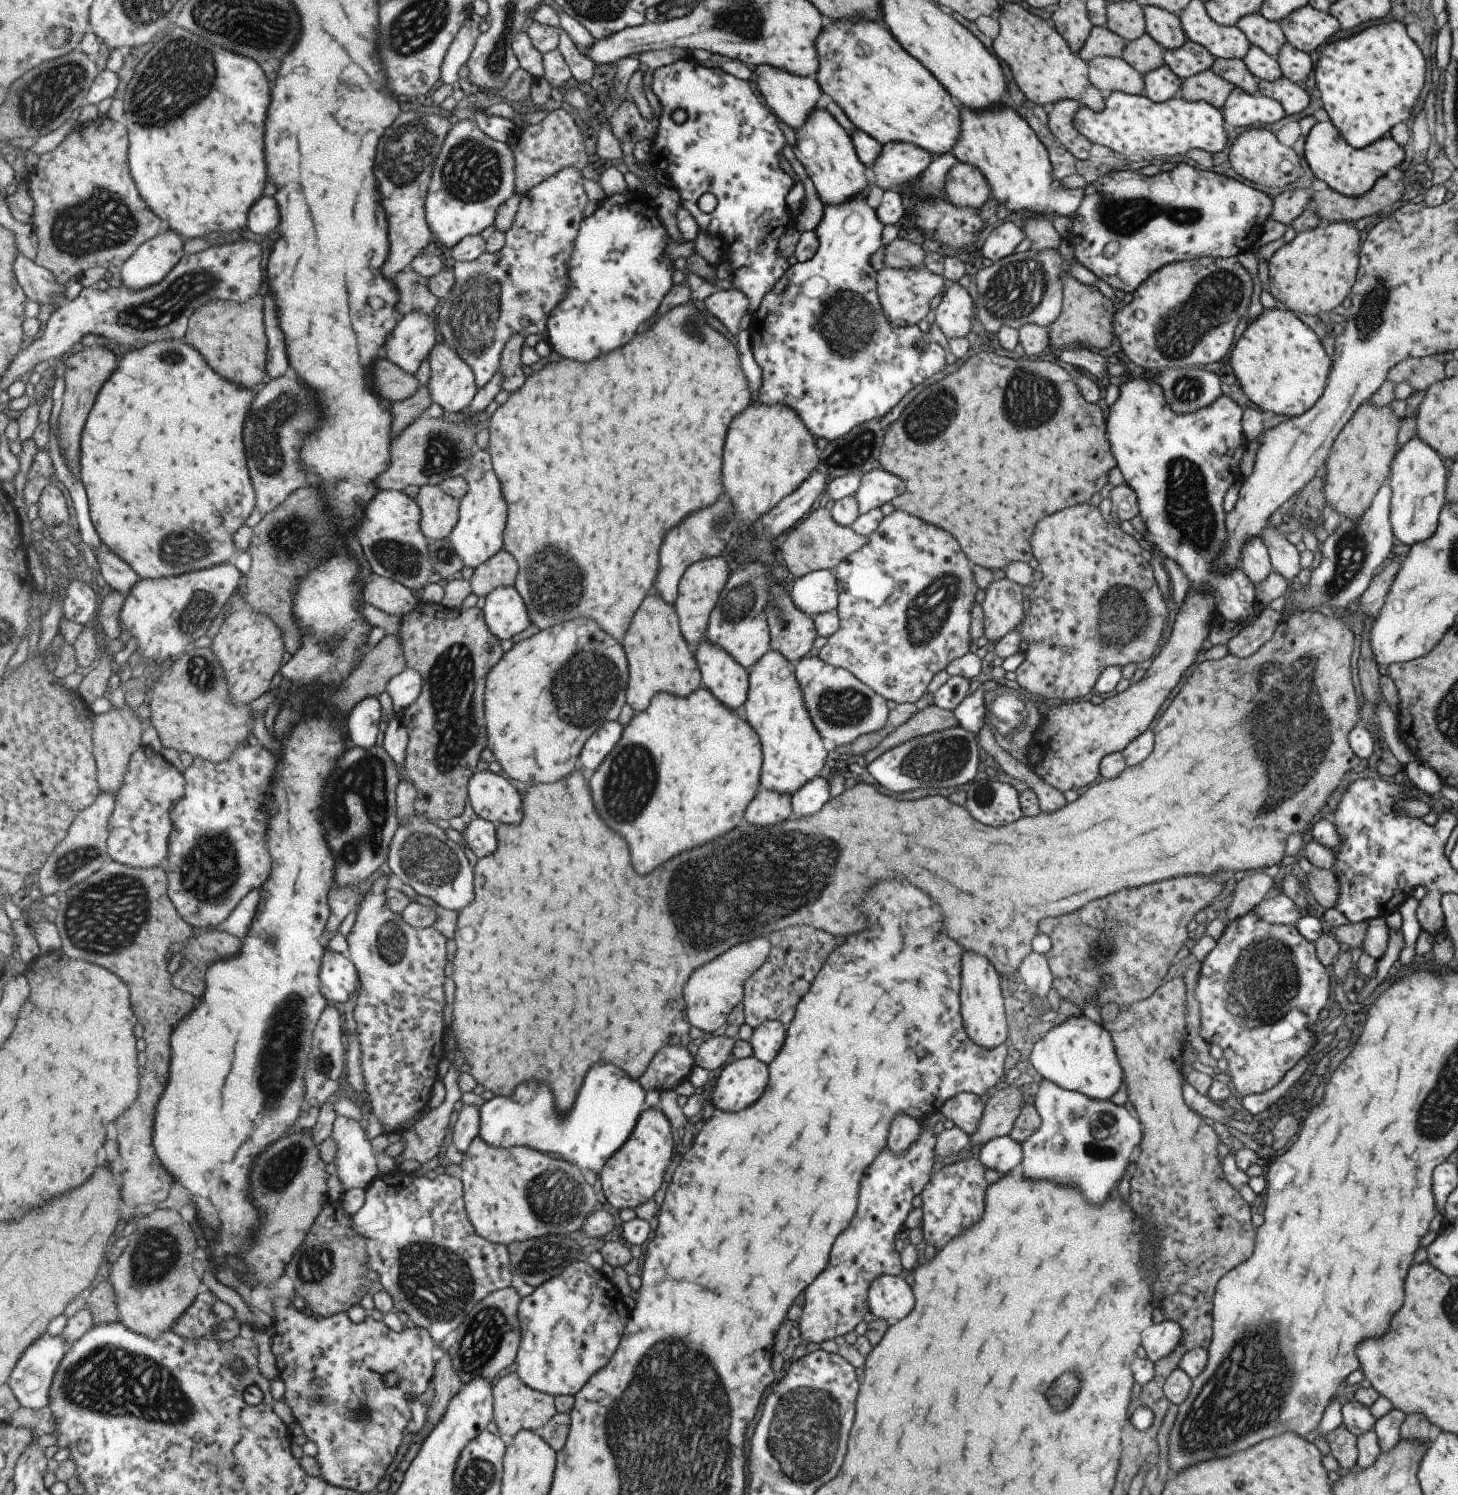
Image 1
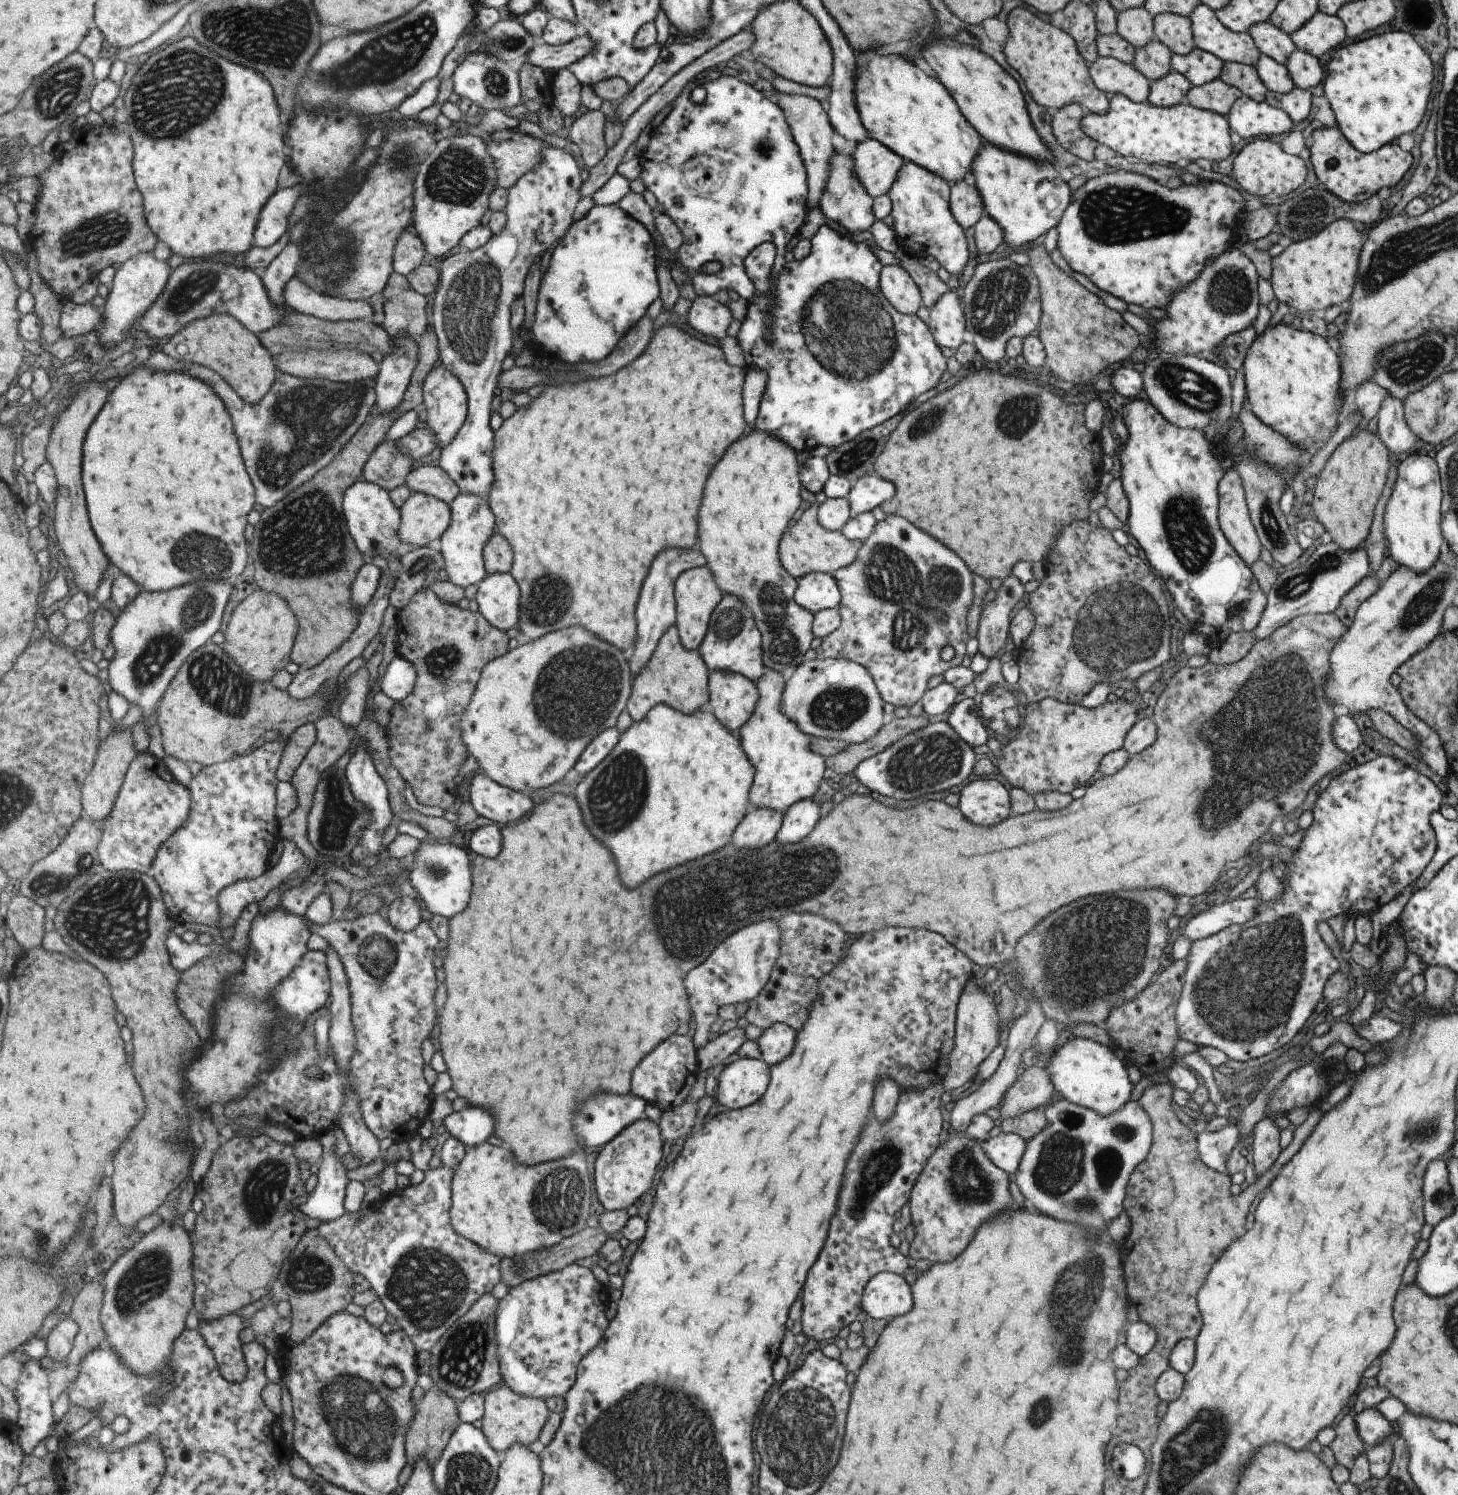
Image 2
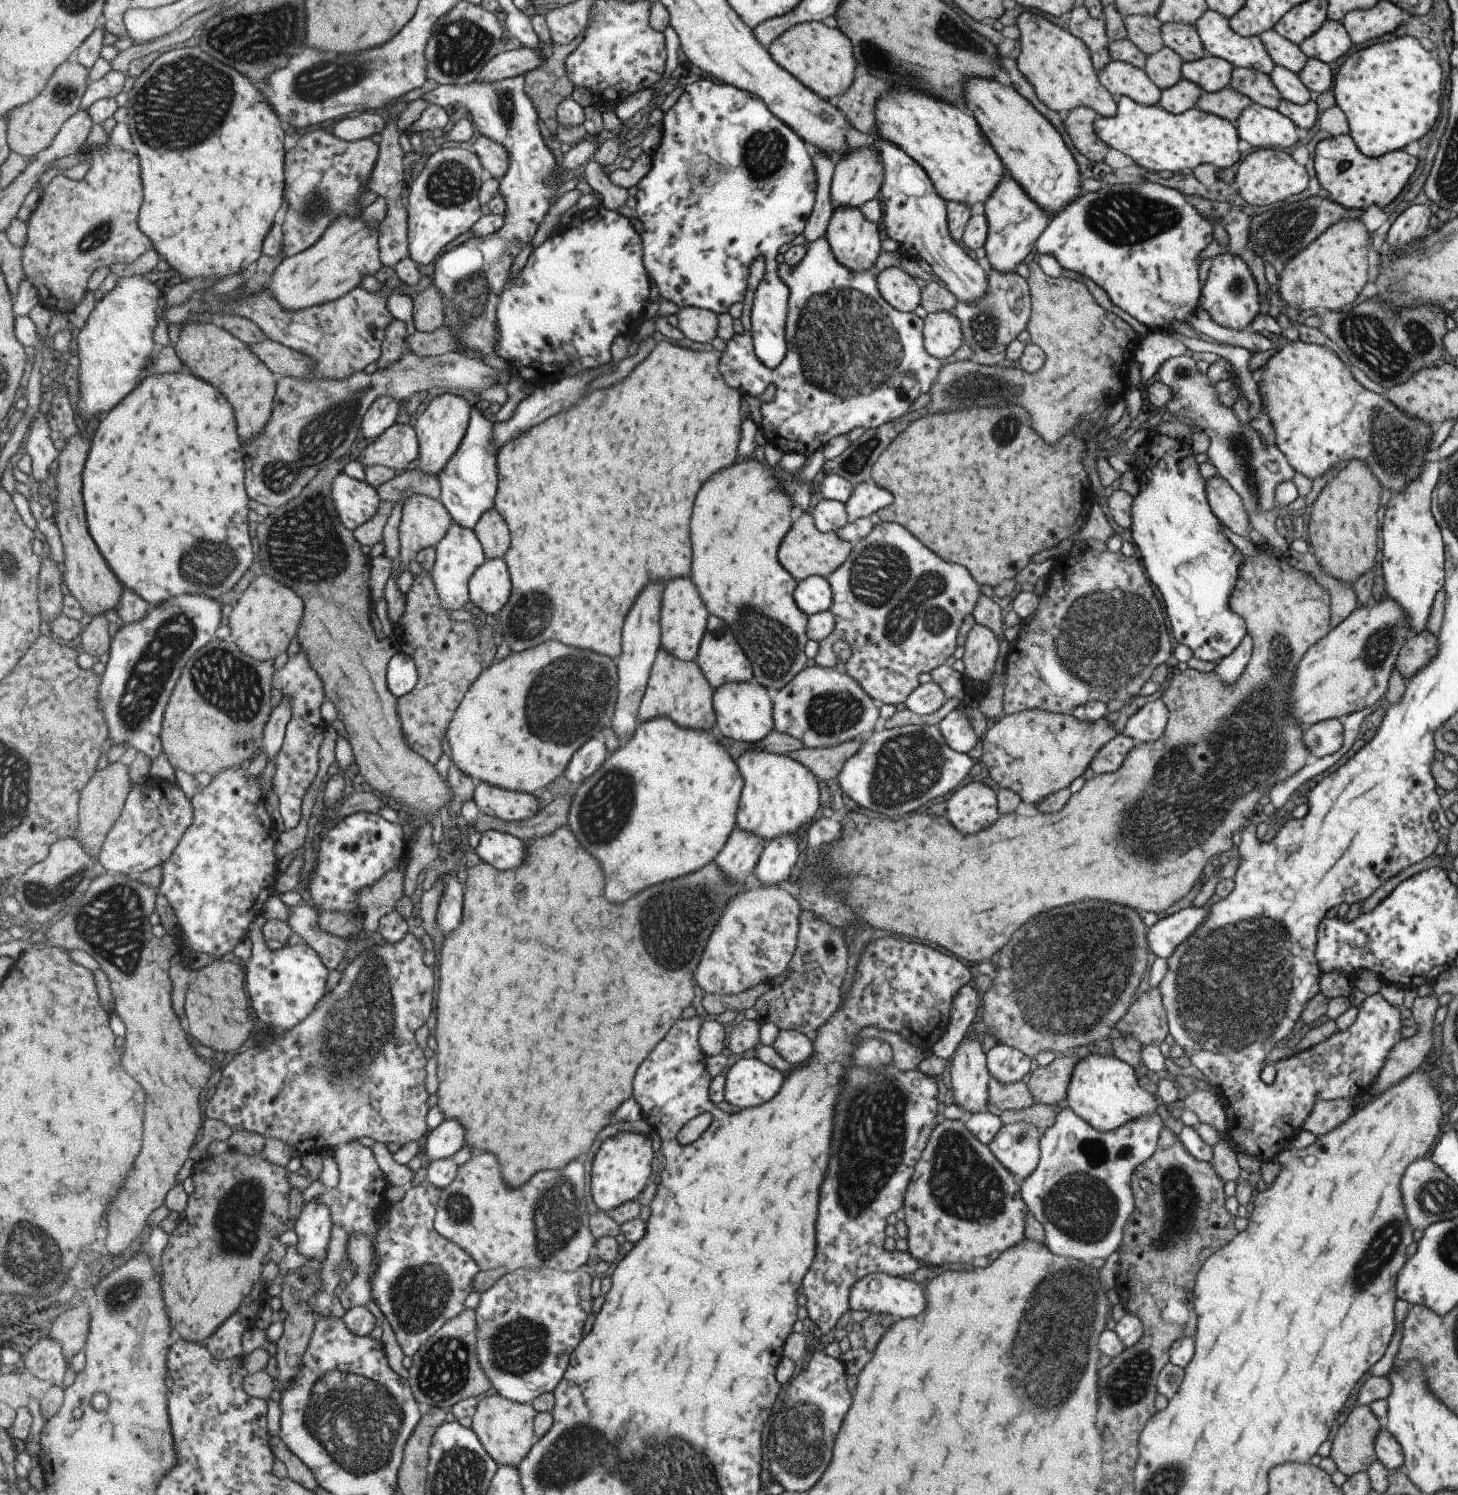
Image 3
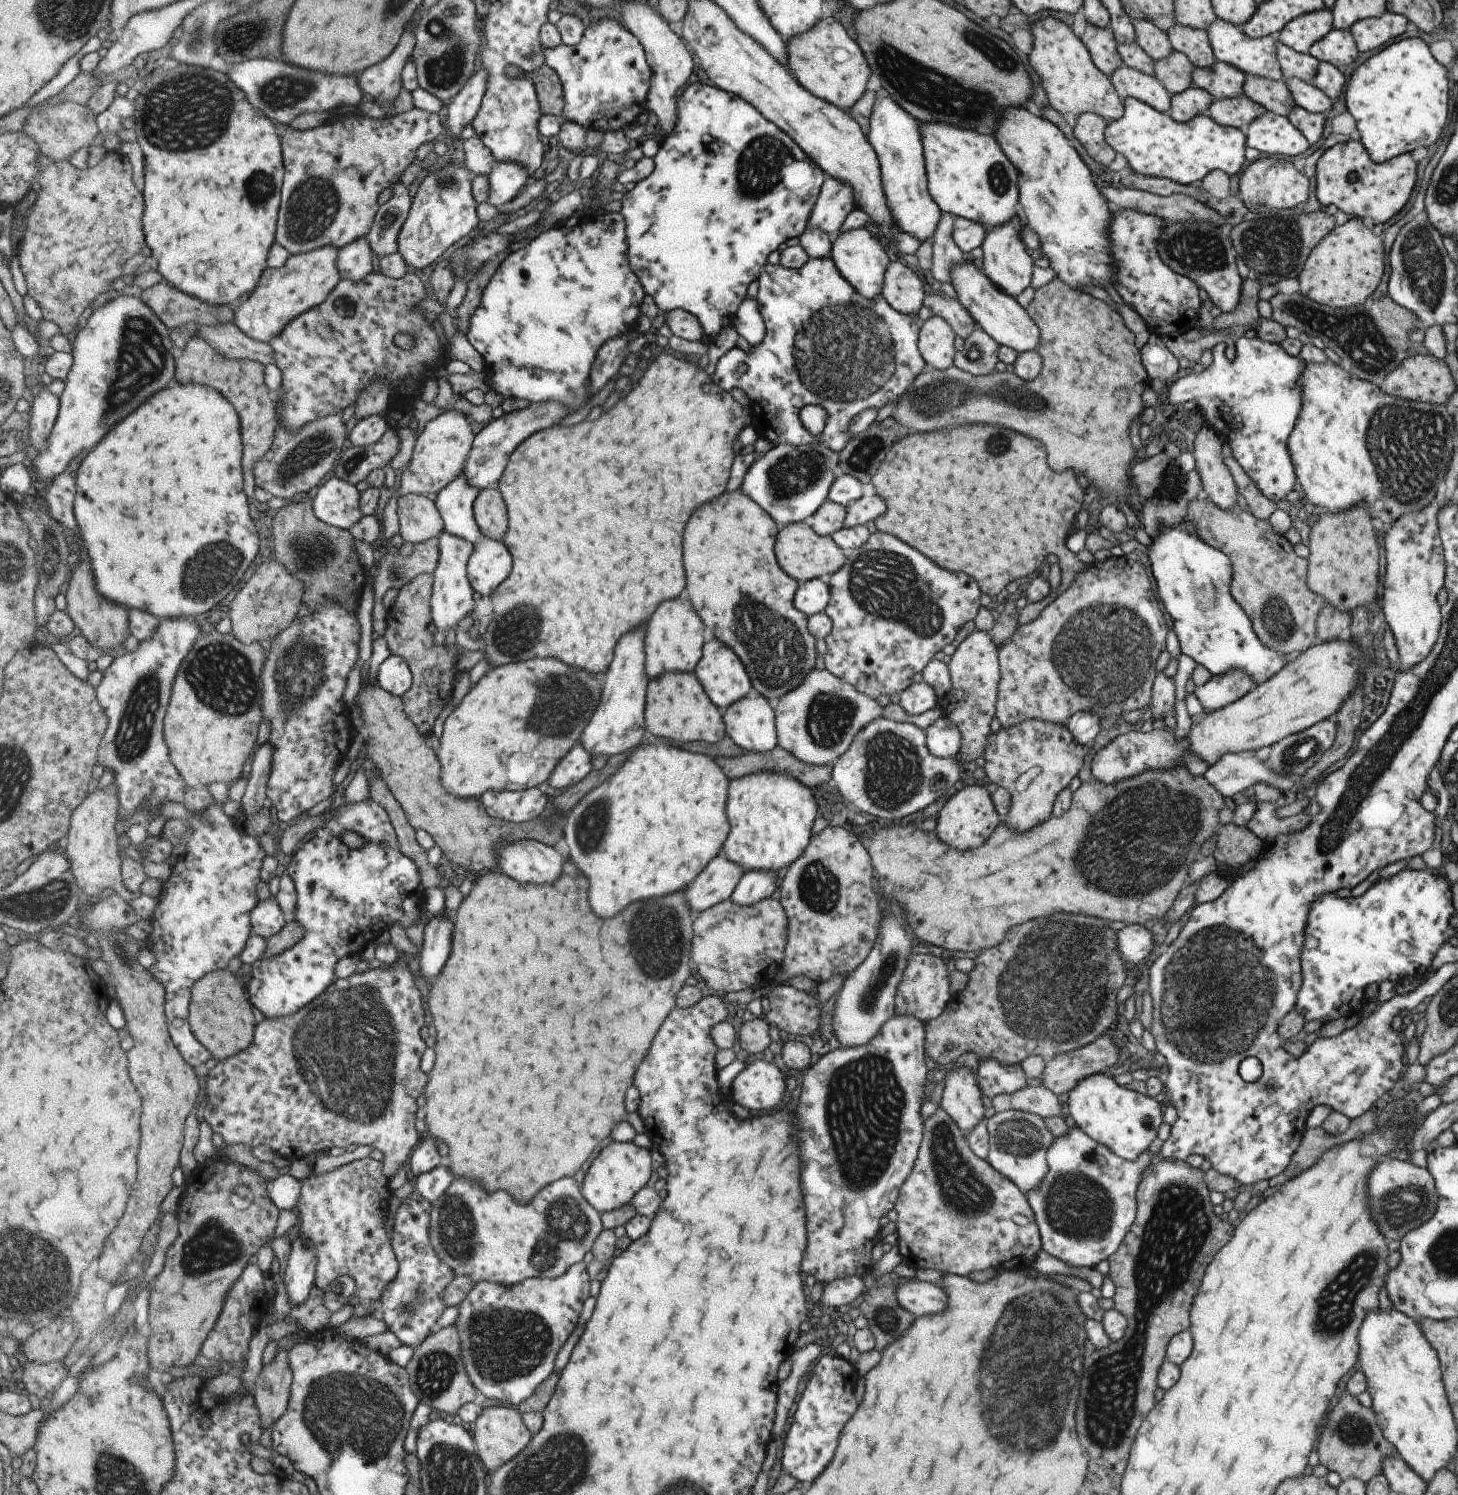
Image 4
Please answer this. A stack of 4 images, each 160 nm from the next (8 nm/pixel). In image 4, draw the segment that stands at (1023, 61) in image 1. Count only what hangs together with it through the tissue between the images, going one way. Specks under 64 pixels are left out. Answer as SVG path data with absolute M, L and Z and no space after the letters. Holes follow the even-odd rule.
M1047 17L1031 22L1029 32L1033 36L1033 44L1031 52L1027 54L1027 64L1037 74L1045 98L1053 110L1061 115L1069 113L1076 117L1089 112L1097 114L1107 122L1123 116L1122 101L1117 97L1108 76L1095 68L1087 48L1069 26Z

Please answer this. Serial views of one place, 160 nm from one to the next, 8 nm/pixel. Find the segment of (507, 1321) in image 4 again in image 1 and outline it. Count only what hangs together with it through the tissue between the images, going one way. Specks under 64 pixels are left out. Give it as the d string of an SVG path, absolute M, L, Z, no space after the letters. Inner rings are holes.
M582 1256L568 1264L561 1274L537 1287L528 1297L523 1297L519 1316L522 1324L522 1344L516 1360L516 1371L521 1380L535 1390L556 1397L575 1397L586 1387L591 1377L613 1358L615 1348L619 1346L619 1338L625 1331L623 1326L627 1324L629 1312L623 1308L623 1300L617 1288Z

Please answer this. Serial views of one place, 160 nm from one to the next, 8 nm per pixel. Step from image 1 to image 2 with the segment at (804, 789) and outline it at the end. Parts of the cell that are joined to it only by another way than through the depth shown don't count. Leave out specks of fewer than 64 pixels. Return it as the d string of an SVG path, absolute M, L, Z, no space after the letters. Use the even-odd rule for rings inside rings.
M820 797L809 800L799 800L797 804L791 804L791 807L787 808L787 812L782 814L783 819L781 820L781 826L779 826L779 830L777 830L777 835L774 839L781 848L787 846L787 844L799 842L801 838L805 838L805 836L813 830L813 826L815 826L819 819L820 801Z

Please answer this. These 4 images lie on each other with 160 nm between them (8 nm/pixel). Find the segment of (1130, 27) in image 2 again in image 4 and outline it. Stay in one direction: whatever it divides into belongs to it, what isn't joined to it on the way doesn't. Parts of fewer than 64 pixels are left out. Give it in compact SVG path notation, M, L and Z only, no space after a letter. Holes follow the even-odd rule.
M1133 20L1132 26L1135 32L1136 43L1151 61L1163 60L1173 52L1167 34L1156 28L1147 20Z

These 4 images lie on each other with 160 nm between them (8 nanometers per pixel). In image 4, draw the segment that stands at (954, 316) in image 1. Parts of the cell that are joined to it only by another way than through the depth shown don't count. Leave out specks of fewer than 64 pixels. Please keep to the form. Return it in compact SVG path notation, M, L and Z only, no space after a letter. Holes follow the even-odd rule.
M932 315L921 324L917 346L919 356L928 368L946 370L952 366L955 334L939 316Z

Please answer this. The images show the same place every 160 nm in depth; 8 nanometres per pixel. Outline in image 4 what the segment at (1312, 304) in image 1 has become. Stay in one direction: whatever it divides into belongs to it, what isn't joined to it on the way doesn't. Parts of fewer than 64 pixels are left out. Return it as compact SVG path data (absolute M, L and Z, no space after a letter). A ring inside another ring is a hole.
M1351 217L1345 224L1335 226L1325 234L1307 256L1302 272L1296 278L1299 292L1308 300L1333 309L1347 309L1363 304L1383 276L1383 243L1380 237L1372 233L1366 221Z

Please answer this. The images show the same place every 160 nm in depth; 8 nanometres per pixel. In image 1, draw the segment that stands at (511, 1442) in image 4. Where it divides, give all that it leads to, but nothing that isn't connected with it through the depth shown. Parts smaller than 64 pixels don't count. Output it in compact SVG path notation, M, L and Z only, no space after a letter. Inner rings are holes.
M517 1371L505 1375L494 1386L494 1422L502 1436L513 1438L518 1432L527 1429L540 1432L557 1413L556 1396L527 1386Z

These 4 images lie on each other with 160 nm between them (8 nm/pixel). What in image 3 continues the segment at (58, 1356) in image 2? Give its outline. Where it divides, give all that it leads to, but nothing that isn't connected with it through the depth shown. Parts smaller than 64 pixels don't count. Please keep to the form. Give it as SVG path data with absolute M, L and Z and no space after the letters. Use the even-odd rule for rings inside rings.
M48 1334L25 1354L24 1366L37 1378L62 1386L69 1362L64 1355L63 1345Z

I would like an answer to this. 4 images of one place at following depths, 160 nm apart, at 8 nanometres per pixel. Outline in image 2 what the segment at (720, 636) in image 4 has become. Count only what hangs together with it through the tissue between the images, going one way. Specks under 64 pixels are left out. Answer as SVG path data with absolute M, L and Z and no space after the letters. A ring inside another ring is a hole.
M753 429L737 442L733 442L721 456L719 464L711 470L699 506L699 550L705 554L707 566L722 595L735 596L745 604L761 636L761 664L764 670L775 670L779 676L789 678L793 670L804 662L804 654L812 639L812 615L793 601L796 580L779 563L779 540L787 530L793 514L801 504L797 458L793 448L767 432Z

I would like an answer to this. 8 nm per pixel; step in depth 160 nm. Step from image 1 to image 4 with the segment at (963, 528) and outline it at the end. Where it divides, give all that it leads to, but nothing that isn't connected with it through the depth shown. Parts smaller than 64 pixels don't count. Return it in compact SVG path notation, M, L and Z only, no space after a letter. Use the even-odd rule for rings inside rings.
M965 424L925 434L909 432L901 442L889 448L871 478L875 493L887 504L885 514L874 520L874 526L877 532L889 532L919 550L937 566L951 572L965 572L977 582L981 594L993 599L1009 582L1025 578L1037 570L1047 554L1055 554L1060 569L1058 588L1043 600L1028 603L1019 611L1018 624L1032 622L1086 567L1065 547L1073 518L1081 508L1084 484L1071 470L1051 472L1045 464L1045 454L1039 440L989 424Z

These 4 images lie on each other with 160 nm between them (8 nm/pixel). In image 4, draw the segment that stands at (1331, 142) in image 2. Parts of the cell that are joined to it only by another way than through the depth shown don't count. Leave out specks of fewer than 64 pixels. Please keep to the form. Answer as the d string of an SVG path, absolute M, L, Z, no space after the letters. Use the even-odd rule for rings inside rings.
M1351 140L1333 144L1331 148L1327 148L1319 156L1314 169L1314 178L1317 182L1317 186L1315 186L1316 197L1320 206L1324 208L1331 204L1343 211L1343 213L1348 214L1349 217L1358 217L1369 225L1383 224L1385 221L1391 220L1409 199L1413 186L1415 186L1415 179L1417 178L1416 163L1413 162L1413 158L1411 158L1409 153L1401 154L1381 164L1375 164L1369 159L1361 142ZM1351 172L1355 174L1355 180L1347 178Z

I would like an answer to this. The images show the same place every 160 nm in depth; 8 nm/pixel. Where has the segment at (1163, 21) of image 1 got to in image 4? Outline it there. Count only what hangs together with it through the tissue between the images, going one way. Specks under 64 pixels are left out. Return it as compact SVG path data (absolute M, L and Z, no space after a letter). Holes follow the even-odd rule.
M1173 24L1165 34L1173 51L1187 56L1193 67L1207 68L1215 62L1207 32Z

